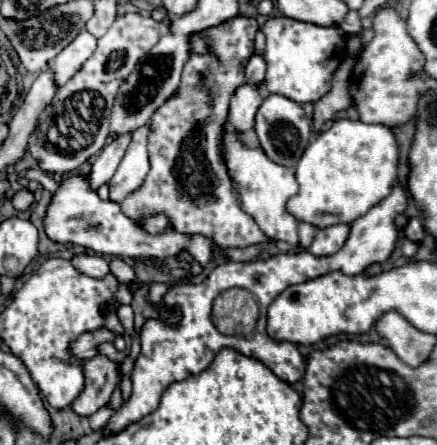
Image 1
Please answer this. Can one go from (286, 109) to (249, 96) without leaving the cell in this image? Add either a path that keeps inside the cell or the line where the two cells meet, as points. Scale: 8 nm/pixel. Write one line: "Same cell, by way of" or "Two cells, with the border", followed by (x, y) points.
Two cells, with the border (253, 133), (254, 120), (257, 111), (259, 110), (261, 103), (264, 101), (263, 95)

